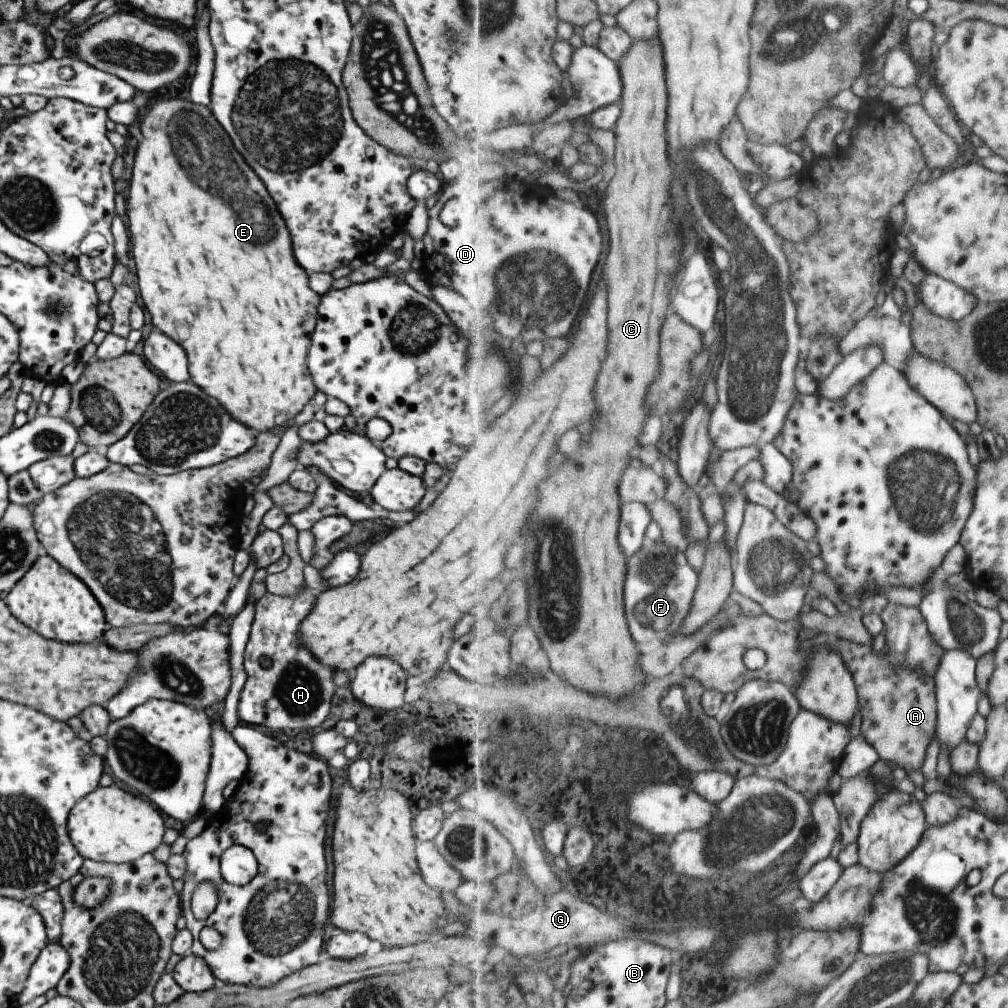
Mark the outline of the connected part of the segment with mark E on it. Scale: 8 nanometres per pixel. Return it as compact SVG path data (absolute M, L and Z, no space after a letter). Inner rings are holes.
M181 98L156 100L139 121L138 129L141 140L134 143L136 149L133 155L131 177L128 179L127 200L127 228L129 242L131 242L131 256L136 266L136 276L139 287L139 298L143 308L149 314L149 320L155 328L165 336L174 340L185 350L189 362L189 376L196 387L206 395L212 396L219 405L223 406L232 419L242 422L256 433L268 431L275 427L284 427L309 402L317 392L311 375L307 370L306 352L310 345L310 334L313 332L317 320L317 305L320 296L313 292L308 285L308 274L301 268L292 253L290 234L283 222L276 204L269 196L265 185L249 170L249 166L241 160L233 144L229 142L229 135L213 118L211 111L203 105Z

